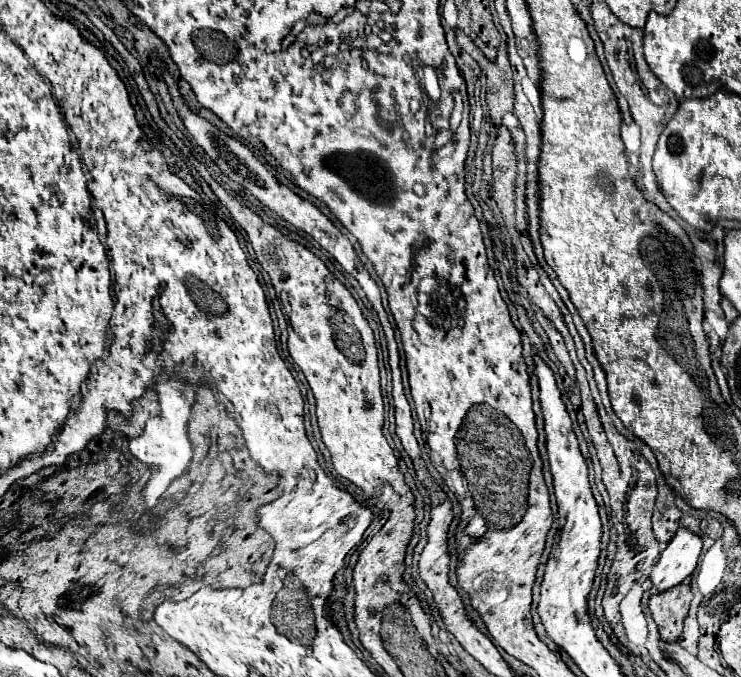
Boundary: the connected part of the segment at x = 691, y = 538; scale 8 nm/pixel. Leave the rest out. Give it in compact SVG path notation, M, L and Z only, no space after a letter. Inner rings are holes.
M680 528L660 554L652 568L650 580L656 592L664 592L672 586L682 584L684 578L692 576L702 552L702 538L686 528Z

